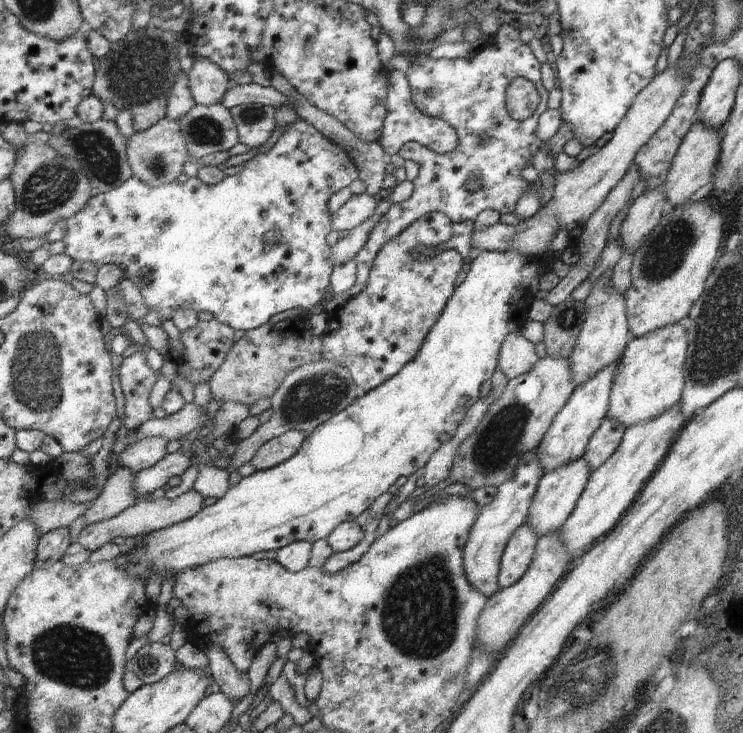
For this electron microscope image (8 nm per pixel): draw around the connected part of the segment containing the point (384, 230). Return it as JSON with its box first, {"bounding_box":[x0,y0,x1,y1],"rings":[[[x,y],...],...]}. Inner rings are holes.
{"bounding_box":[325,24,550,315],"rings":[[[503,24],[497,32],[496,42],[491,45],[484,45],[481,50],[472,58],[458,59],[433,59],[429,57],[423,62],[415,62],[407,69],[406,76],[410,82],[412,90],[412,99],[415,106],[419,108],[423,114],[427,116],[435,116],[438,119],[445,120],[447,124],[451,124],[457,131],[459,136],[459,146],[449,152],[449,154],[438,154],[431,152],[420,144],[407,144],[401,148],[398,154],[407,160],[413,160],[419,164],[419,174],[413,180],[414,193],[409,200],[399,204],[391,204],[390,209],[380,218],[379,224],[373,228],[369,242],[365,248],[359,252],[354,258],[355,264],[358,266],[358,281],[351,290],[347,290],[341,296],[331,295],[325,304],[325,312],[328,315],[335,314],[339,308],[343,308],[351,298],[355,298],[361,294],[371,278],[371,271],[375,264],[375,259],[379,256],[381,249],[391,240],[395,240],[403,230],[407,230],[411,224],[417,222],[423,216],[427,216],[431,212],[441,212],[447,214],[453,222],[453,238],[449,242],[449,249],[455,249],[463,258],[471,257],[472,239],[474,234],[475,222],[478,216],[486,210],[496,210],[501,214],[513,214],[517,200],[523,196],[531,188],[531,184],[527,180],[521,178],[521,186],[519,184],[505,184],[507,176],[513,176],[515,182],[519,182],[519,172],[527,165],[531,164],[533,156],[537,154],[537,150],[541,148],[541,142],[537,138],[537,126],[539,126],[540,116],[549,109],[548,102],[550,92],[543,87],[541,80],[541,62],[535,58],[533,50],[528,43],[524,43],[519,39],[519,32],[509,25]],[[526,77],[534,82],[538,87],[541,97],[541,104],[537,107],[537,112],[524,121],[514,119],[507,108],[507,90],[509,86],[517,80],[517,78]],[[471,178],[479,178],[481,180],[481,188],[477,192],[467,190],[467,182]]]}

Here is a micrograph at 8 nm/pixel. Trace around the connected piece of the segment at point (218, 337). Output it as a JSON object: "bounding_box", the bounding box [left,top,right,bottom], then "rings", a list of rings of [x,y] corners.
{"bounding_box":[177,318,236,386],"rings":[[[215,318],[199,320],[195,328],[180,332],[180,336],[186,348],[186,359],[177,362],[178,373],[187,376],[195,386],[210,382],[236,343],[235,329]]]}

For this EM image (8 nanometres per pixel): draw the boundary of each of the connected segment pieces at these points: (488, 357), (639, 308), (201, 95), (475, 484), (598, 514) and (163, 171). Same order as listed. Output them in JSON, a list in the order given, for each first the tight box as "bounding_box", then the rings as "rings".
[{"bounding_box":[126,250,543,583],"rings":[[[509,250],[509,252],[499,251],[483,251],[481,256],[470,262],[469,270],[466,274],[466,279],[455,289],[454,295],[451,297],[449,303],[447,303],[446,310],[439,317],[438,323],[431,329],[430,335],[427,337],[425,343],[423,343],[422,350],[415,357],[414,361],[411,361],[406,365],[405,368],[397,375],[393,376],[383,383],[381,386],[375,388],[374,391],[366,392],[364,395],[359,397],[353,404],[350,404],[343,412],[339,412],[324,422],[319,428],[316,428],[312,433],[308,435],[303,443],[303,446],[299,449],[299,452],[293,458],[269,468],[264,471],[255,471],[248,477],[243,477],[237,484],[229,488],[229,492],[223,498],[219,499],[211,506],[204,507],[197,516],[189,518],[179,524],[169,526],[167,528],[161,528],[156,532],[151,532],[143,536],[141,541],[142,547],[135,546],[130,553],[126,554],[129,556],[129,564],[127,564],[127,570],[131,576],[141,576],[147,583],[150,579],[151,574],[157,574],[161,577],[161,583],[169,580],[169,574],[175,576],[175,580],[179,580],[179,574],[185,572],[185,570],[191,570],[191,568],[199,568],[199,566],[205,566],[209,562],[213,562],[221,559],[234,559],[241,558],[244,556],[252,556],[257,552],[273,550],[281,550],[288,544],[293,544],[297,541],[311,541],[317,542],[321,539],[326,539],[331,536],[331,532],[338,526],[341,526],[344,522],[357,520],[365,510],[369,510],[375,500],[389,492],[389,488],[401,478],[401,476],[411,476],[416,472],[421,472],[424,466],[431,460],[431,457],[443,444],[447,444],[455,434],[457,429],[461,426],[461,422],[465,420],[467,412],[471,410],[474,404],[479,402],[481,398],[481,386],[485,380],[492,380],[495,371],[499,366],[499,357],[501,356],[501,347],[503,342],[509,334],[519,334],[522,332],[523,325],[529,320],[529,308],[531,308],[531,302],[533,302],[533,294],[531,293],[531,282],[535,280],[537,272],[543,273],[543,266],[540,266],[540,262],[543,261],[541,257],[530,257],[521,256],[519,252],[515,250]]]},{"bounding_box":[624,197,723,338],"rings":[[[715,197],[696,202],[687,199],[662,213],[657,226],[631,256],[630,283],[624,294],[630,338],[641,338],[647,332],[677,324],[688,315],[703,292],[711,262],[722,253],[723,221]]]},{"bounding_box":[188,60,230,105],"rings":[[[197,60],[188,74],[193,98],[197,105],[221,105],[230,89],[229,74],[211,60]]]},{"bounding_box":[447,356,574,490],"rings":[[[547,356],[531,372],[510,379],[501,398],[489,406],[489,412],[476,432],[459,446],[447,478],[449,484],[459,483],[470,490],[477,490],[486,486],[498,487],[513,478],[523,456],[538,450],[550,431],[551,423],[569,402],[573,392],[574,384],[571,384],[567,359],[555,360]]]},{"bounding_box":[559,404,684,554],"rings":[[[675,404],[661,416],[651,418],[649,422],[641,422],[624,429],[614,454],[597,470],[590,472],[586,488],[583,488],[574,510],[560,528],[559,540],[563,542],[567,552],[579,554],[579,550],[585,550],[585,546],[589,546],[595,538],[606,535],[614,528],[623,512],[633,503],[645,480],[655,472],[659,462],[663,460],[684,423],[679,405]]]},{"bounding_box":[128,117,194,188],"rings":[[[165,117],[146,131],[134,133],[128,140],[130,165],[135,177],[149,184],[151,188],[159,188],[182,179],[185,162],[194,162],[188,151],[185,138],[178,122]]]}]

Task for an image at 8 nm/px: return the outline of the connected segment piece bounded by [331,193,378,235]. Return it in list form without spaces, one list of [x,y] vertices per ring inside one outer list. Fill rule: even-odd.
[[[367,193],[353,195],[341,210],[332,213],[333,229],[340,235],[351,232],[359,224],[363,224],[365,220],[375,216],[377,202],[377,198],[373,198]]]

